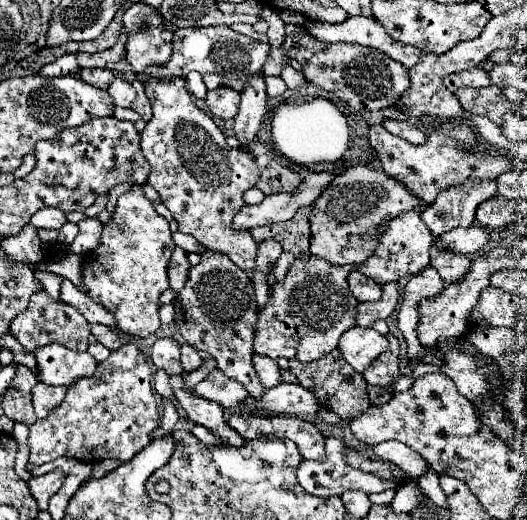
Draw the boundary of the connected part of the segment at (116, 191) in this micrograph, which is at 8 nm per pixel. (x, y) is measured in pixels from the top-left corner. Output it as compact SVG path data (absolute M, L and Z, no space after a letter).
M118 184L118 186L114 186L114 188L110 190L110 194L108 194L108 204L106 204L106 210L108 210L108 212L114 212L118 196L120 196L120 194L124 194L124 192L128 192L130 188L132 188L130 184Z

